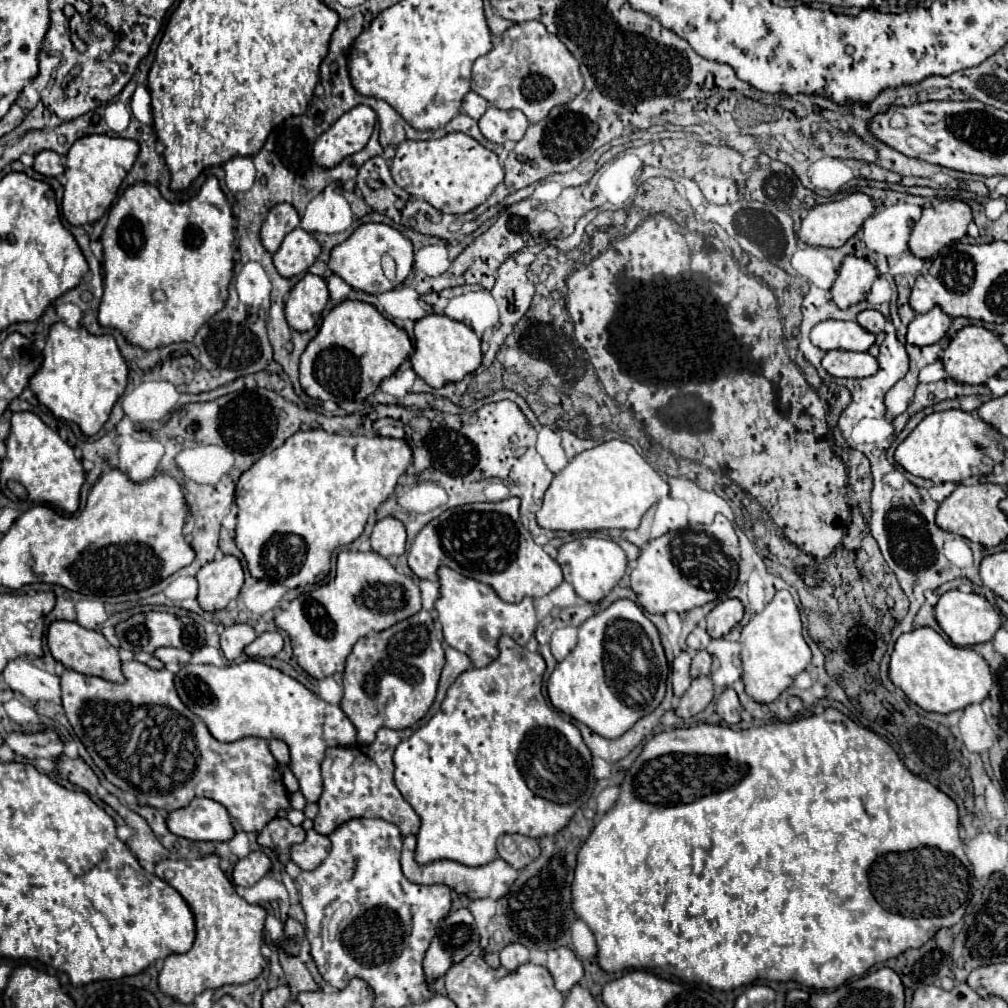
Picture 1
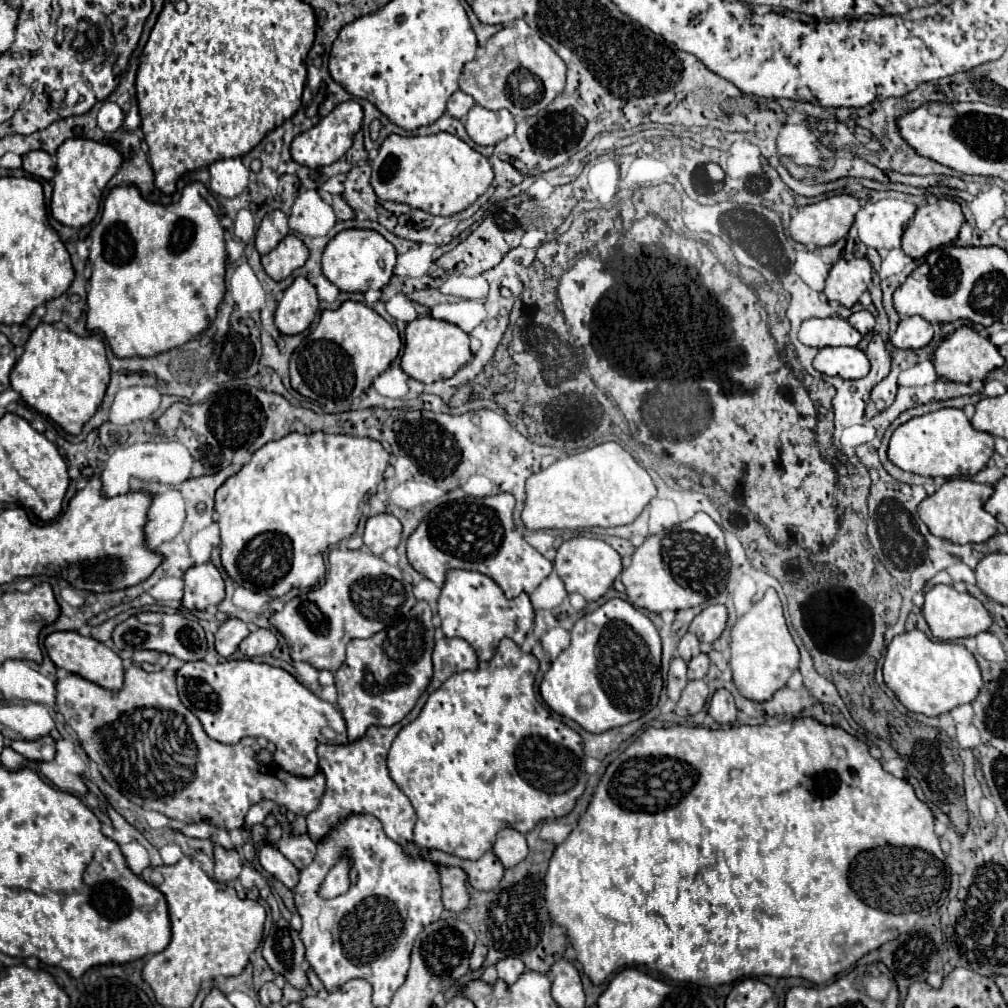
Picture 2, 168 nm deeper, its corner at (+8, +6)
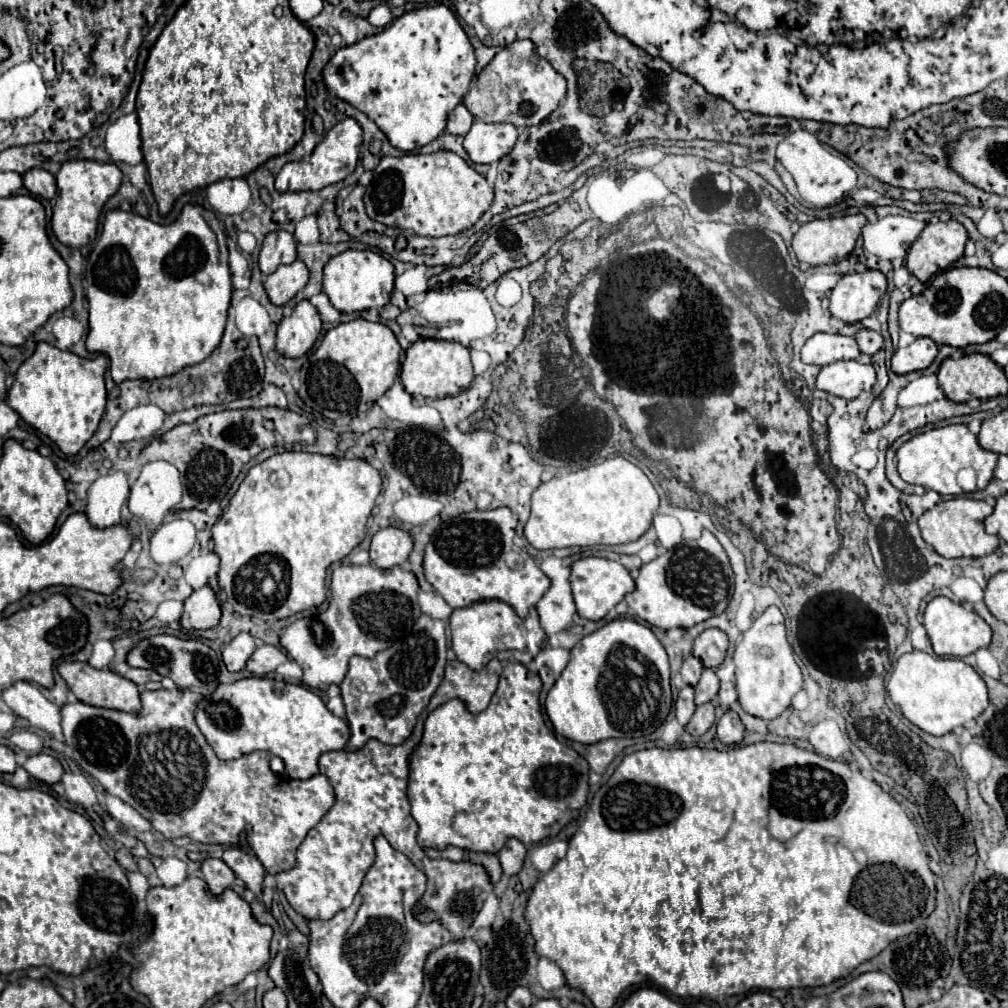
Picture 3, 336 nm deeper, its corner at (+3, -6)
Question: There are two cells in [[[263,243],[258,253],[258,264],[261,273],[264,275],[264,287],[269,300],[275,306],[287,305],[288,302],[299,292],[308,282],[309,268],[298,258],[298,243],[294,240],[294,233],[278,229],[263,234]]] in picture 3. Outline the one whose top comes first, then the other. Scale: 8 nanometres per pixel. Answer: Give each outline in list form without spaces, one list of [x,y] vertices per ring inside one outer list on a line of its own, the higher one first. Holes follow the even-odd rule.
[[[278,229],[263,234],[263,243],[258,253],[258,264],[264,276],[272,274],[281,264],[292,264],[298,258],[298,243],[294,240],[294,233]]]
[[[299,258],[292,264],[277,266],[275,272],[264,276],[264,287],[269,300],[275,306],[287,305],[305,287],[309,276],[309,268]]]

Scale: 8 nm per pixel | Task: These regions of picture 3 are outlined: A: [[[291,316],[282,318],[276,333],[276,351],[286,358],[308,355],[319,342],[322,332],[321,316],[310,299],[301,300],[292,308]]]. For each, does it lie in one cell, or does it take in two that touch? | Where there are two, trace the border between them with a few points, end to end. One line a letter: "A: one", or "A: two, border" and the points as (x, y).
A: one

